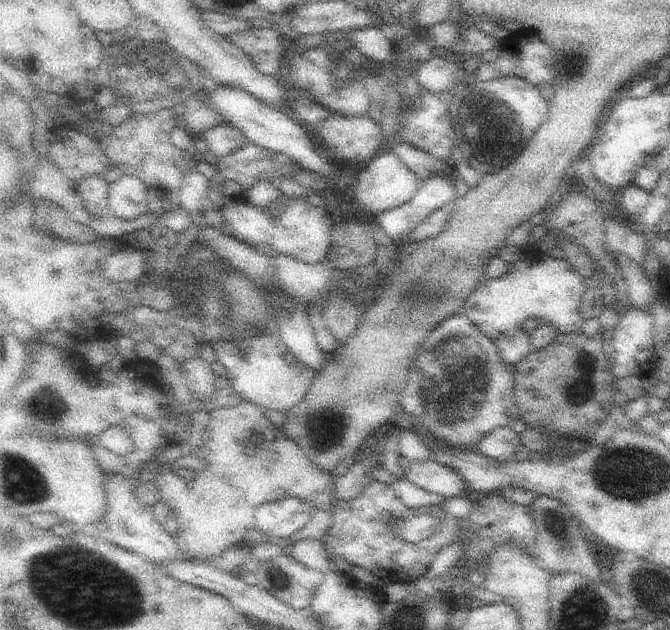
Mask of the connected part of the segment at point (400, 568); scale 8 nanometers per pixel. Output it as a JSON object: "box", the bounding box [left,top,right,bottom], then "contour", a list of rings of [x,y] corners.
{"box":[321,481,456,582],"contour":[[[373,481],[352,502],[338,500],[332,515],[331,530],[321,542],[332,561],[336,557],[348,563],[368,569],[385,582],[413,582],[422,578],[442,548],[452,544],[456,538],[456,520],[447,514],[440,505],[429,505],[423,511],[437,517],[443,523],[440,534],[434,534],[418,543],[408,543],[400,539],[390,525],[393,511],[404,512],[405,505],[396,497],[393,489],[382,482]]]}

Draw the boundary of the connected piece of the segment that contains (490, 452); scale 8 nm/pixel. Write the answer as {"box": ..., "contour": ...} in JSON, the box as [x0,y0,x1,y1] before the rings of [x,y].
{"box":[476,427,522,463],"contour":[[[499,427],[484,438],[476,450],[487,458],[506,463],[515,459],[522,446],[520,434],[511,427]]]}

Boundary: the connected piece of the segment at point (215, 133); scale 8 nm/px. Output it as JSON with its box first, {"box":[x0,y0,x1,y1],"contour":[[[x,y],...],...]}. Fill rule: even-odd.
{"box":[201,124,251,158],"contour":[[[225,124],[213,127],[209,132],[201,135],[218,158],[233,154],[239,149],[245,148],[251,141],[232,124]]]}

